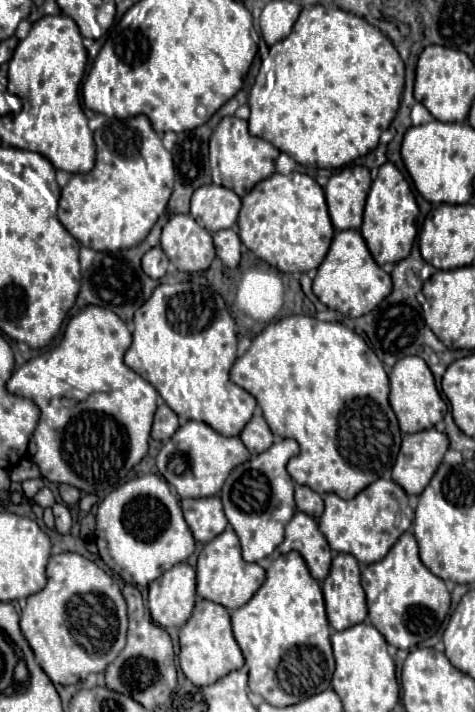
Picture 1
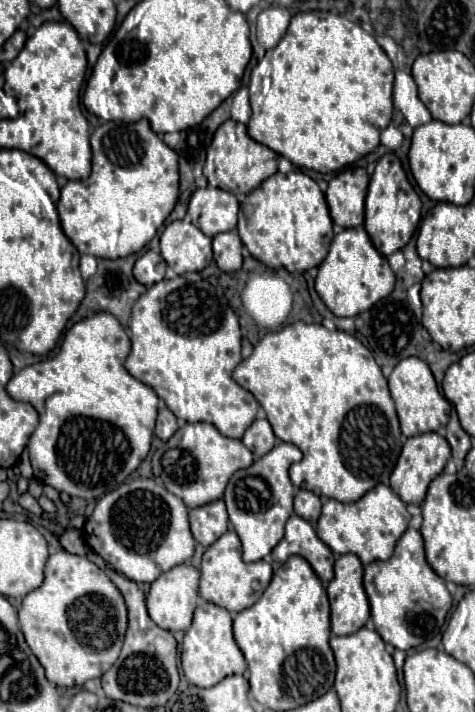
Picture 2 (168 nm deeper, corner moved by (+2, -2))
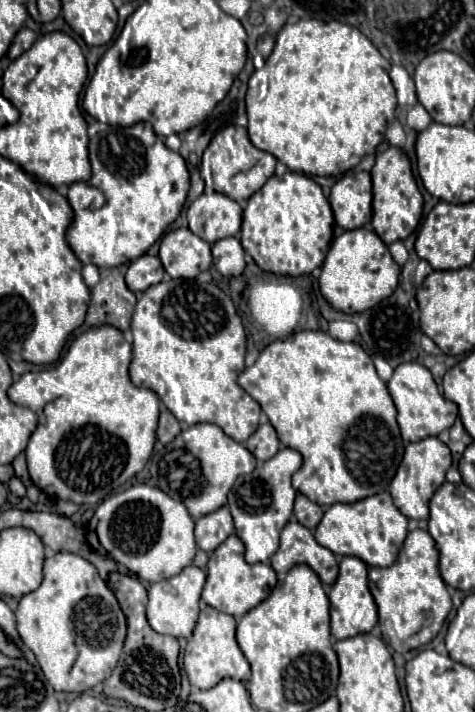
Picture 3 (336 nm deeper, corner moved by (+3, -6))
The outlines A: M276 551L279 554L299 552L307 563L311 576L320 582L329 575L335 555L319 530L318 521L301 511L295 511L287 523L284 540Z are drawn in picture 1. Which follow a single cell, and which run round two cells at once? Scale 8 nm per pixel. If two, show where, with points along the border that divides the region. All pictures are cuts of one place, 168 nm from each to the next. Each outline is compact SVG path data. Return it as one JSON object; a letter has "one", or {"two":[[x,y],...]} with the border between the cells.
{"A":"one"}

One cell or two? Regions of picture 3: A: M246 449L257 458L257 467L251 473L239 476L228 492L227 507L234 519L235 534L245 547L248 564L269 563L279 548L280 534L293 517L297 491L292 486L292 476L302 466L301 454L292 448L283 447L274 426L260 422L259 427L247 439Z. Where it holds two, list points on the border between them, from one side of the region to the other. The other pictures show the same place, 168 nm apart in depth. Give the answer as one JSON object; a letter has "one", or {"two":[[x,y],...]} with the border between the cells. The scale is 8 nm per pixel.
{"A":{"two":[[282,446],[268,459],[258,462]]}}

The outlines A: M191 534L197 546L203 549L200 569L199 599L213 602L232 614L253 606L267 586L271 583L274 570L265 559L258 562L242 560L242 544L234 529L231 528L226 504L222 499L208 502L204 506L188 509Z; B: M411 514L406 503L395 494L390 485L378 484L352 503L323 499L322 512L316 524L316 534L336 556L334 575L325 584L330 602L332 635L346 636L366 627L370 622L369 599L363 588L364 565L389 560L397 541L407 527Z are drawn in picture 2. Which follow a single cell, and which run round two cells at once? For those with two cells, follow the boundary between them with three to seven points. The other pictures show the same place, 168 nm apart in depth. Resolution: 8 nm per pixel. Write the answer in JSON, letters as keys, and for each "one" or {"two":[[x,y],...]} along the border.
{"A":{"two":[[230,528],[216,540],[203,549]]},"B":{"two":[[336,556],[350,552],[364,564]]}}

